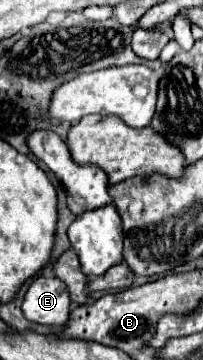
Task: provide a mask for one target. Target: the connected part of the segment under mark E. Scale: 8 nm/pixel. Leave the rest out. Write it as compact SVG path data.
M36 276L24 294L22 312L30 322L62 326L70 314L66 284L56 276Z

